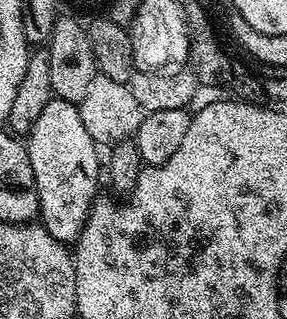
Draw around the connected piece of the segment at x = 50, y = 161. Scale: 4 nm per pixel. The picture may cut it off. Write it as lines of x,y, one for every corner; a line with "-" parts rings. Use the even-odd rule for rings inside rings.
49,101
27,134
27,148
37,184
40,224
55,239
76,242
99,195
97,180
103,177
103,161
97,158
99,146
87,135
80,108
71,101

